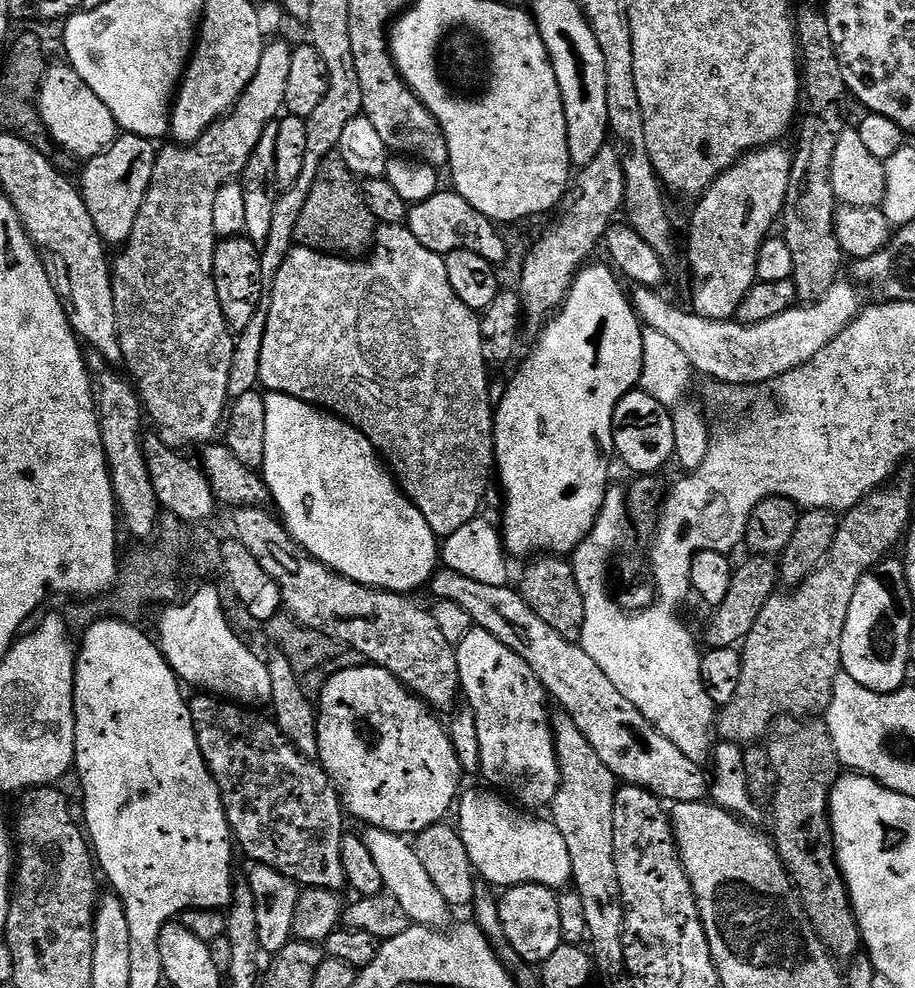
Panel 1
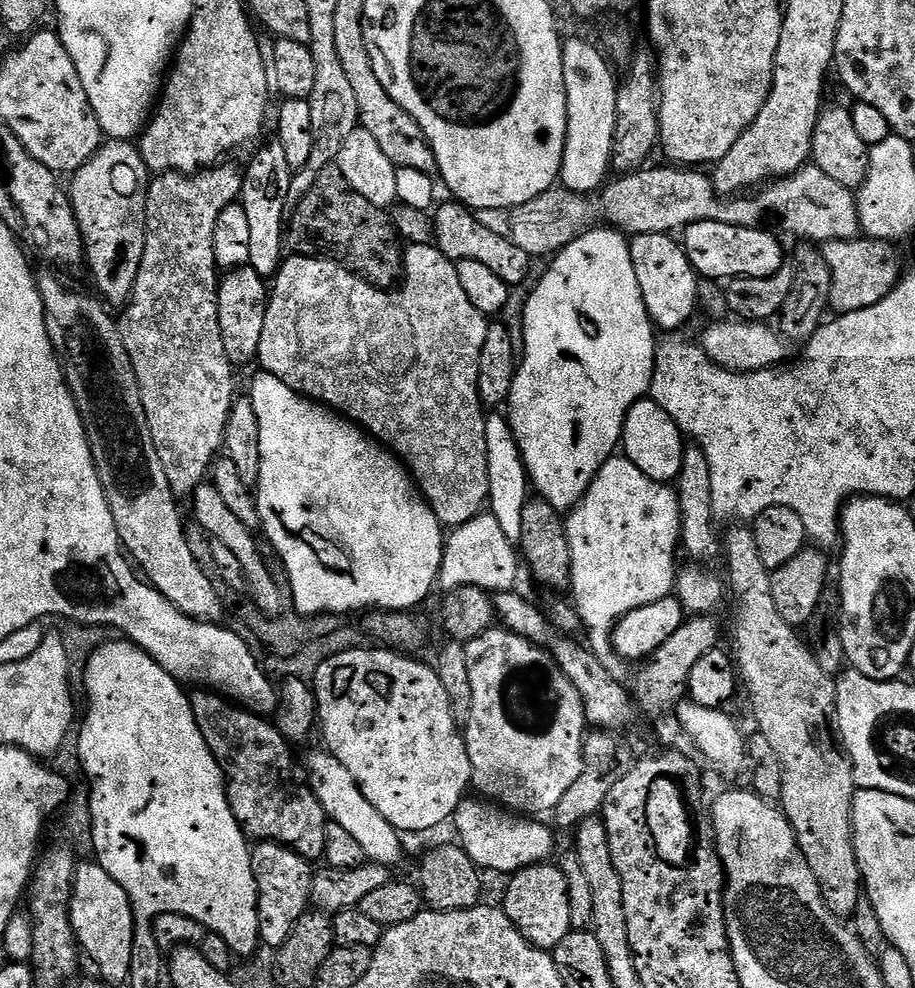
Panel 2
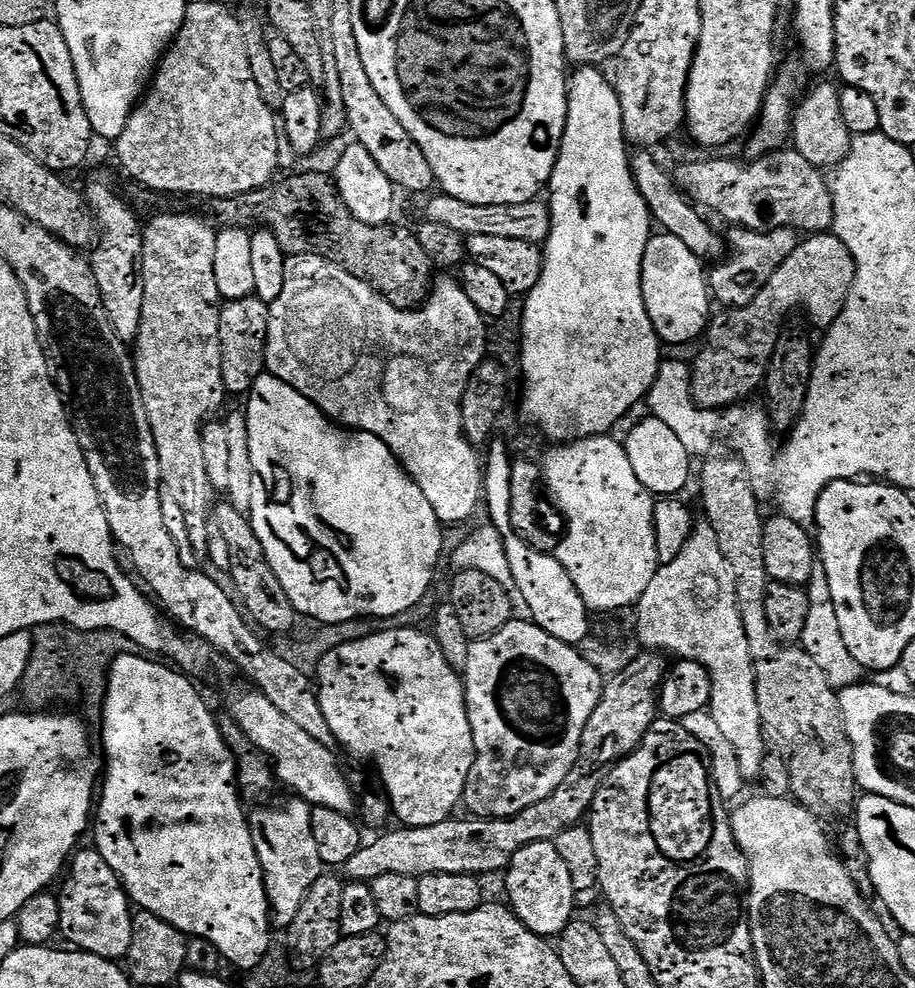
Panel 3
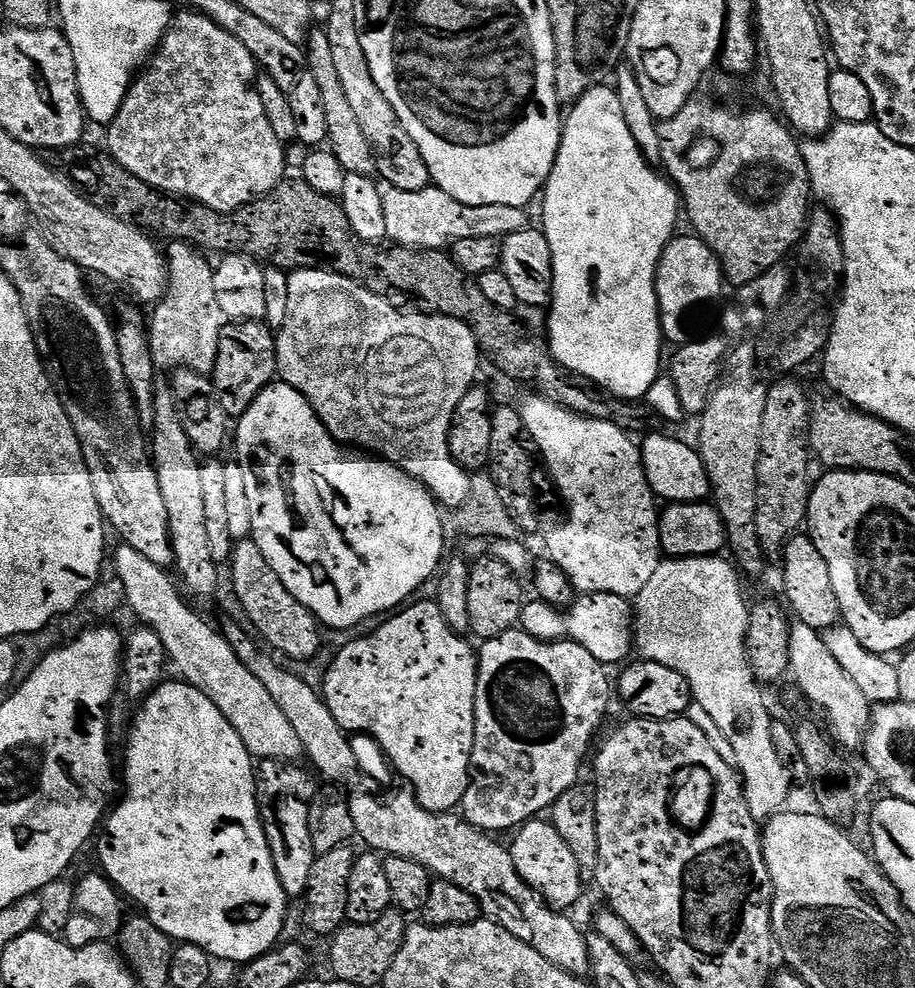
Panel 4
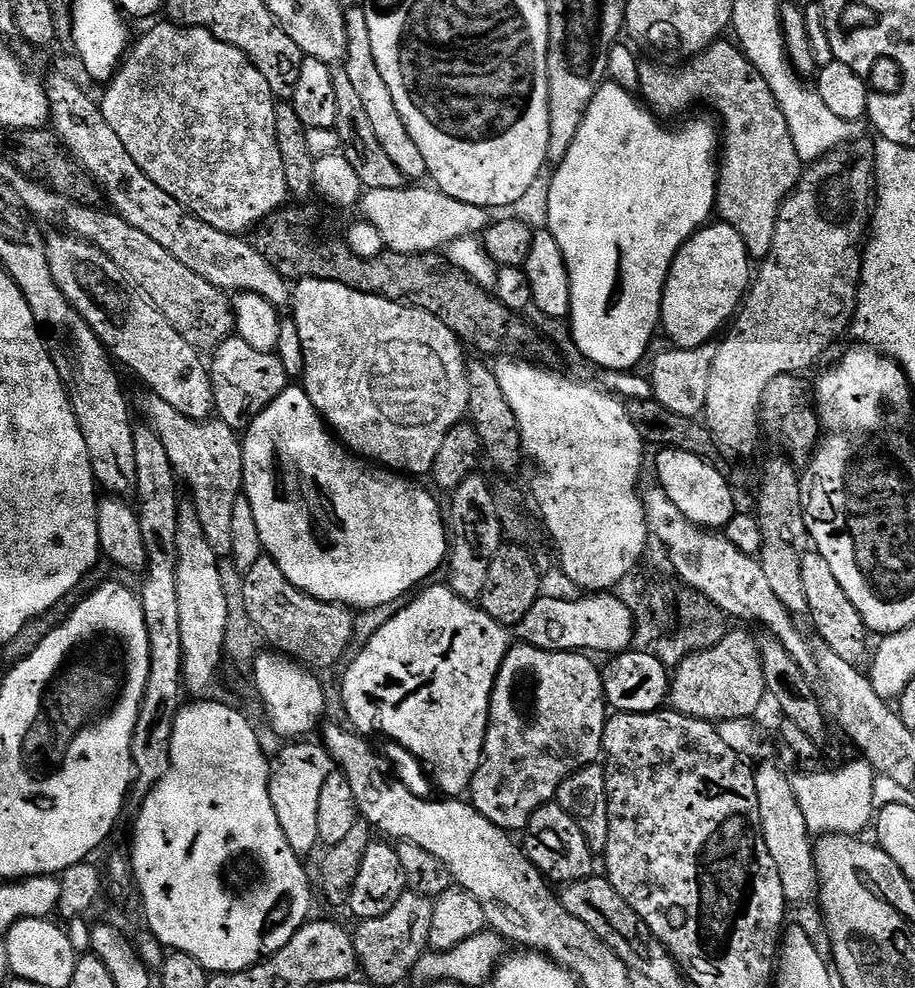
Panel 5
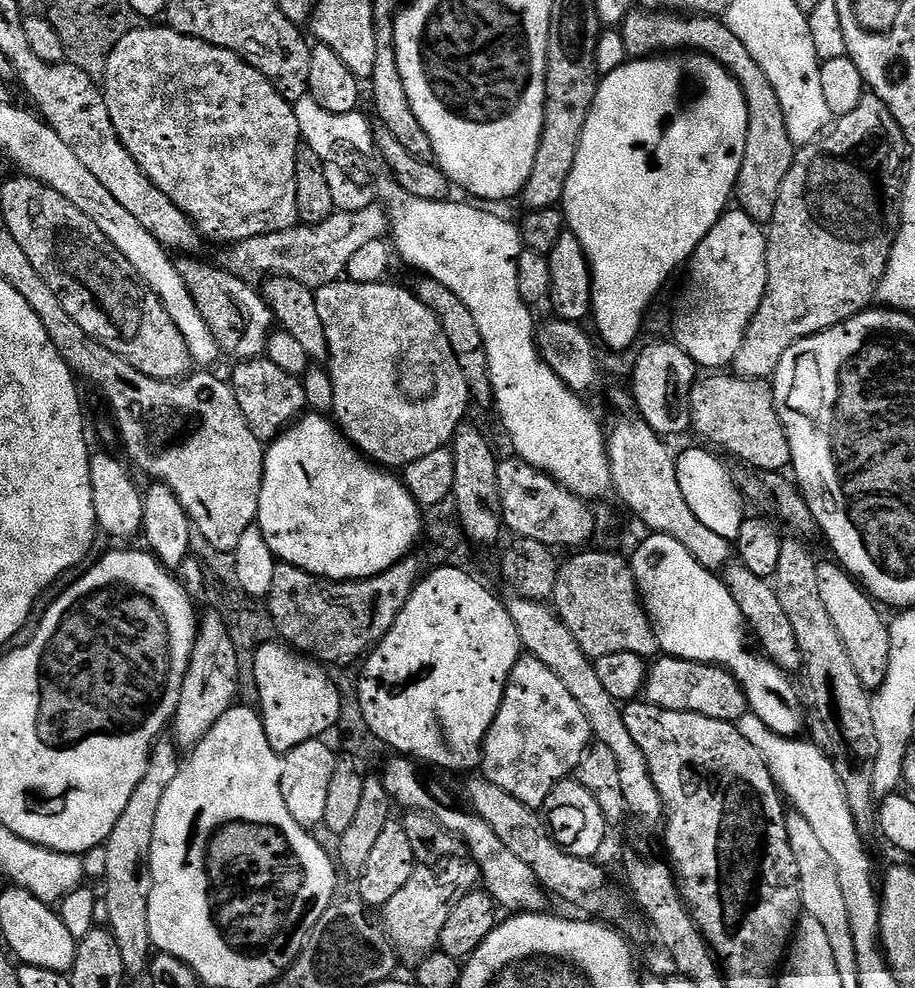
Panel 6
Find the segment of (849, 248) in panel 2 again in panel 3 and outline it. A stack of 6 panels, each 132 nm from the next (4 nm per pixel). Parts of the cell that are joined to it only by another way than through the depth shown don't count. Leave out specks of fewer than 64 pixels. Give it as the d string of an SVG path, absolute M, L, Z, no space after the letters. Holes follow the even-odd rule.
M808 234L797 243L794 254L770 274L766 286L758 290L758 298L750 302L750 306L741 308L729 308L727 311L720 310L711 317L708 331L699 345L700 353L696 361L691 361L690 371L692 373L692 400L699 408L714 408L723 410L731 408L741 402L747 401L763 385L765 375L768 371L768 363L772 361L772 349L774 347L774 335L772 327L779 322L783 316L791 314L795 308L801 308L806 315L812 319L812 324L819 330L826 330L842 314L844 303L852 289L852 278L854 269L852 266L852 255L846 246L836 236L831 234Z

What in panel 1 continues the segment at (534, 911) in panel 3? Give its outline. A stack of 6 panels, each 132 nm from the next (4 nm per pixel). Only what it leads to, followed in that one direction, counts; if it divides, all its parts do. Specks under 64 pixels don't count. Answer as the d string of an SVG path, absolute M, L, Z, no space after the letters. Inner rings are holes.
M518 884L499 897L500 920L505 938L525 963L539 966L564 943L558 914L558 895L541 884Z

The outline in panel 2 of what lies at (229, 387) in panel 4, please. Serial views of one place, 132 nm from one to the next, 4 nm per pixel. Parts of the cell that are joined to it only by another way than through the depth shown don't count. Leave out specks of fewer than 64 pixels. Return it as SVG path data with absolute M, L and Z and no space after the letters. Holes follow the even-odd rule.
M249 266L225 271L218 280L218 326L222 330L222 350L234 366L257 359L262 342L262 326L266 326L269 285L265 277Z

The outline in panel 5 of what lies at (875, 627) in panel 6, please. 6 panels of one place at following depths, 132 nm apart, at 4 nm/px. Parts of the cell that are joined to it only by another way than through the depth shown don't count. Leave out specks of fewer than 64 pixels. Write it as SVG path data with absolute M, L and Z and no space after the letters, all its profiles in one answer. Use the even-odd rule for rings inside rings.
M815 550L808 551L802 558L802 587L806 590L807 615L812 616L817 634L824 639L823 647L834 650L834 654L838 654L838 658L843 658L846 662L859 665L860 659L864 655L867 657L870 652L868 627L862 622L858 610L854 610L850 598L846 598L846 590L838 586L838 578L834 578L830 571L830 562L826 562L826 558L822 558Z

